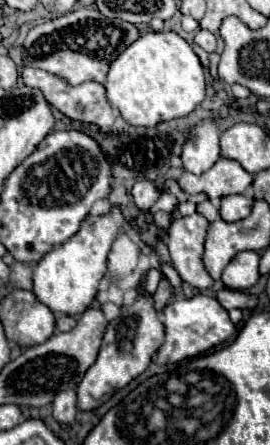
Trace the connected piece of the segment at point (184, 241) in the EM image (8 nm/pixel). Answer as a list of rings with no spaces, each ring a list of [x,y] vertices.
[[[195,212],[191,216],[175,218],[167,230],[167,246],[173,266],[179,272],[179,276],[195,288],[213,286],[213,280],[201,264],[207,226],[209,222],[205,220],[205,216]]]

